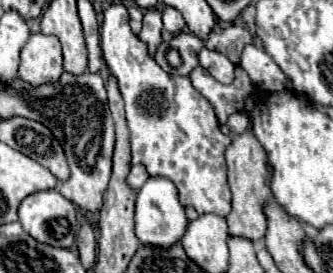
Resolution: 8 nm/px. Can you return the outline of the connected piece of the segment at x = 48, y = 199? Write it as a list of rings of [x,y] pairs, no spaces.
[[[47,189],[47,191],[37,191],[37,193],[27,195],[19,205],[19,221],[25,233],[35,237],[37,241],[43,241],[55,247],[71,247],[75,241],[77,227],[79,227],[77,207],[69,199],[65,199],[57,189]]]

